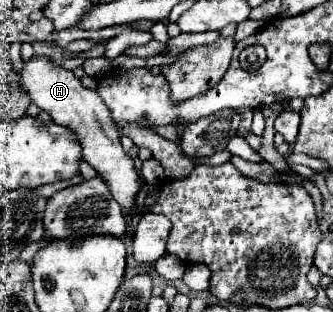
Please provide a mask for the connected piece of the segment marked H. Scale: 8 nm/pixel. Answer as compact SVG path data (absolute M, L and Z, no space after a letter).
M33 57L29 61L23 61L23 71L19 75L21 85L31 95L31 101L37 103L43 111L47 111L57 125L71 127L71 131L77 135L83 159L99 173L99 177L107 183L111 189L113 199L121 205L123 215L131 215L137 207L137 193L143 187L143 181L135 169L133 159L127 151L121 147L121 133L117 125L111 121L109 109L105 107L103 99L97 95L97 91L91 91L81 85L81 81L73 75L73 71L67 71L63 67L57 67L47 57Z

